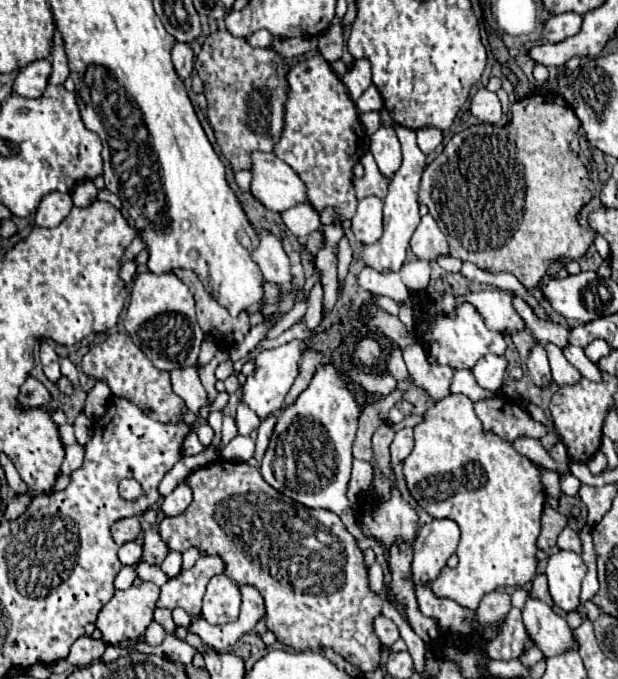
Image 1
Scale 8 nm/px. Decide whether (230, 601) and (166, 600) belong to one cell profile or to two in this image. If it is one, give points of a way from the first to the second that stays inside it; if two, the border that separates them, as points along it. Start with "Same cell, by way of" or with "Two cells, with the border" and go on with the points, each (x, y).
Two cells, with the border (201, 615), (204, 595), (206, 593), (208, 581), (214, 575), (219, 575), (220, 573), (224, 572)

